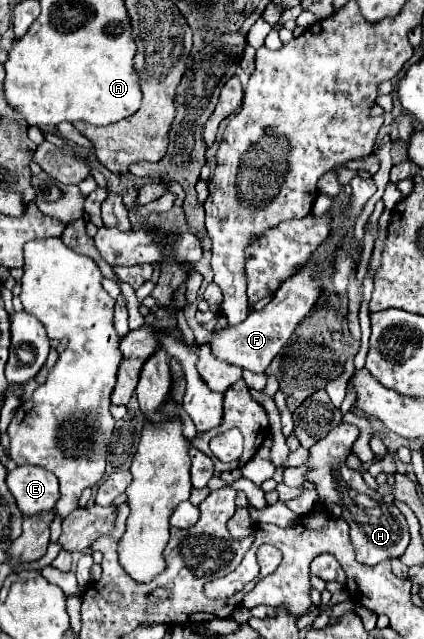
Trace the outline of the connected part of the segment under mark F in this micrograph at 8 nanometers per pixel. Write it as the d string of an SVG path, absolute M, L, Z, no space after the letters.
M305 269L293 277L289 277L277 291L275 297L259 311L249 313L249 317L235 325L235 327L225 327L213 333L211 337L211 353L227 361L231 365L237 365L241 369L249 369L255 373L263 373L271 359L281 351L281 347L289 341L291 333L295 331L297 323L311 311L315 301L319 299L319 289L321 289L321 277L313 269Z

